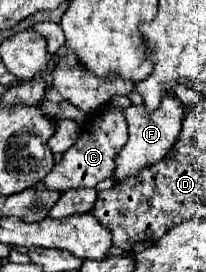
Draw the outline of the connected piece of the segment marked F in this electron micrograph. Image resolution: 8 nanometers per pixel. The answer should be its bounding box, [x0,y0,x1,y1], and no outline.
[114,92,184,182]

